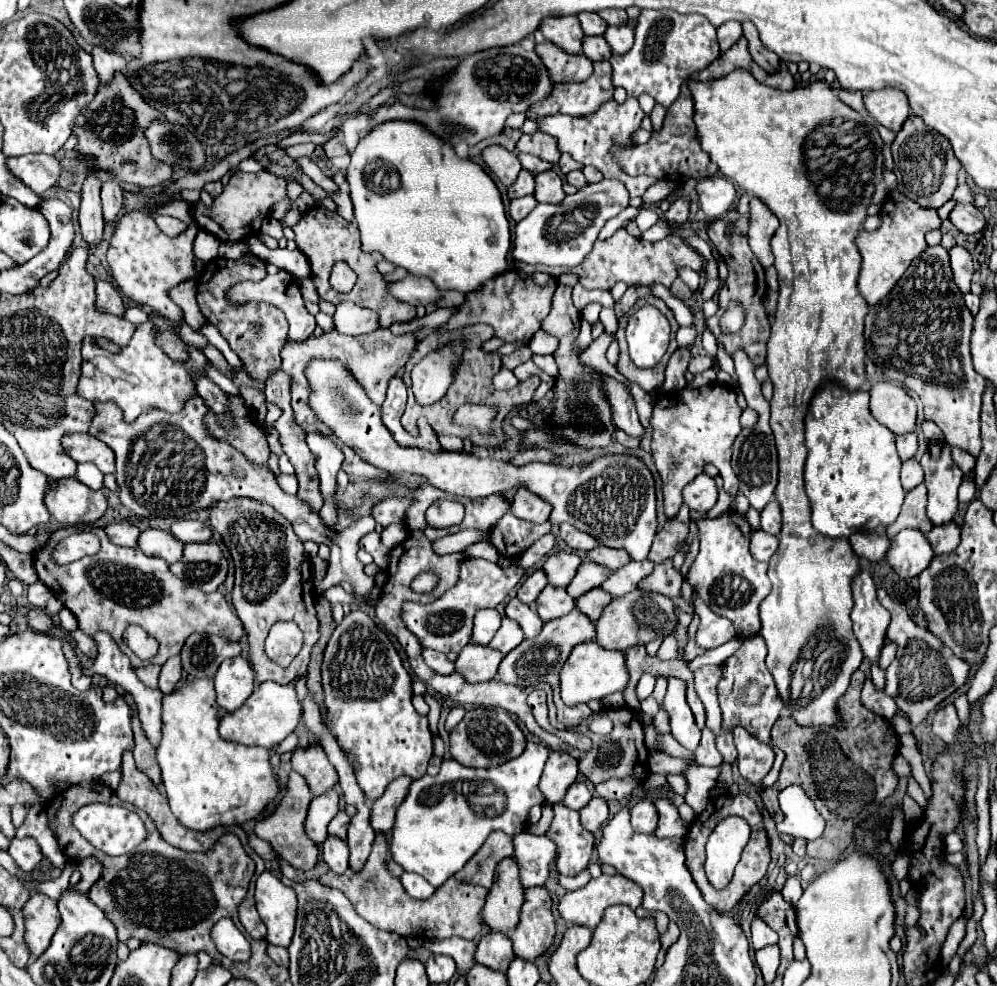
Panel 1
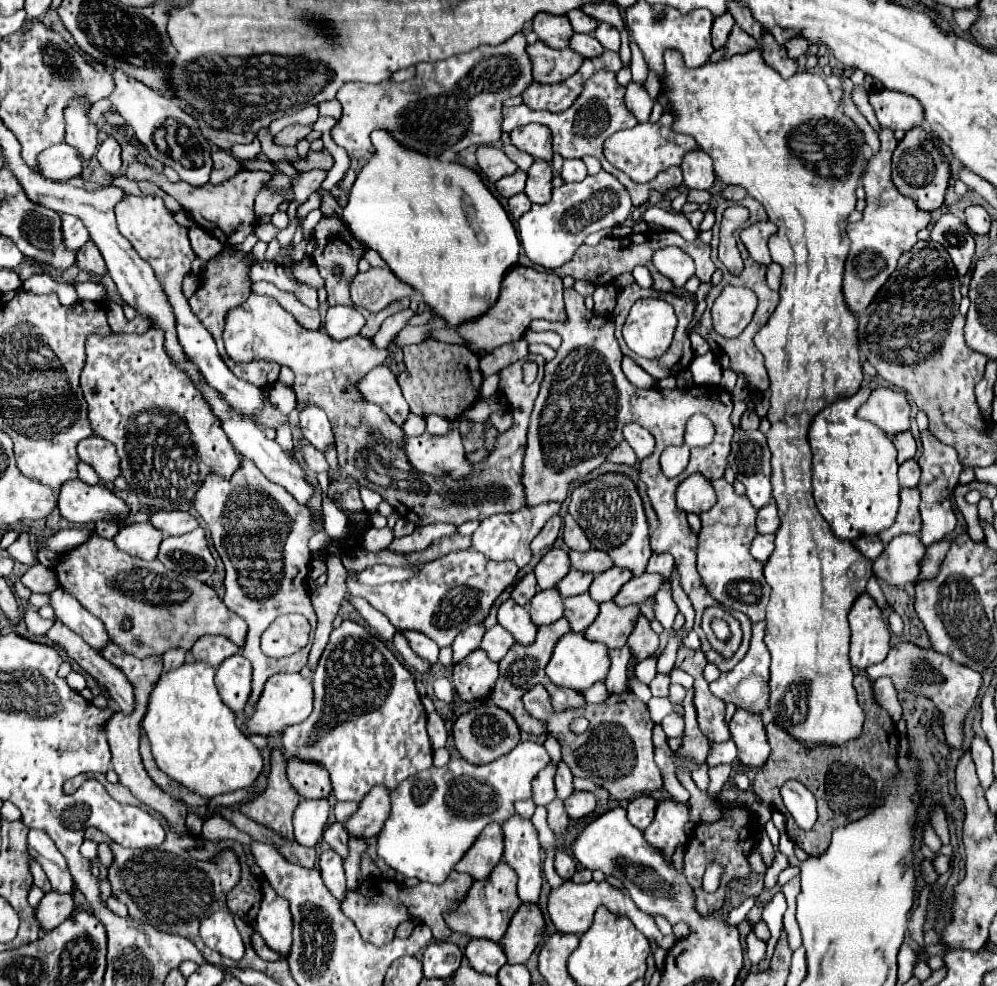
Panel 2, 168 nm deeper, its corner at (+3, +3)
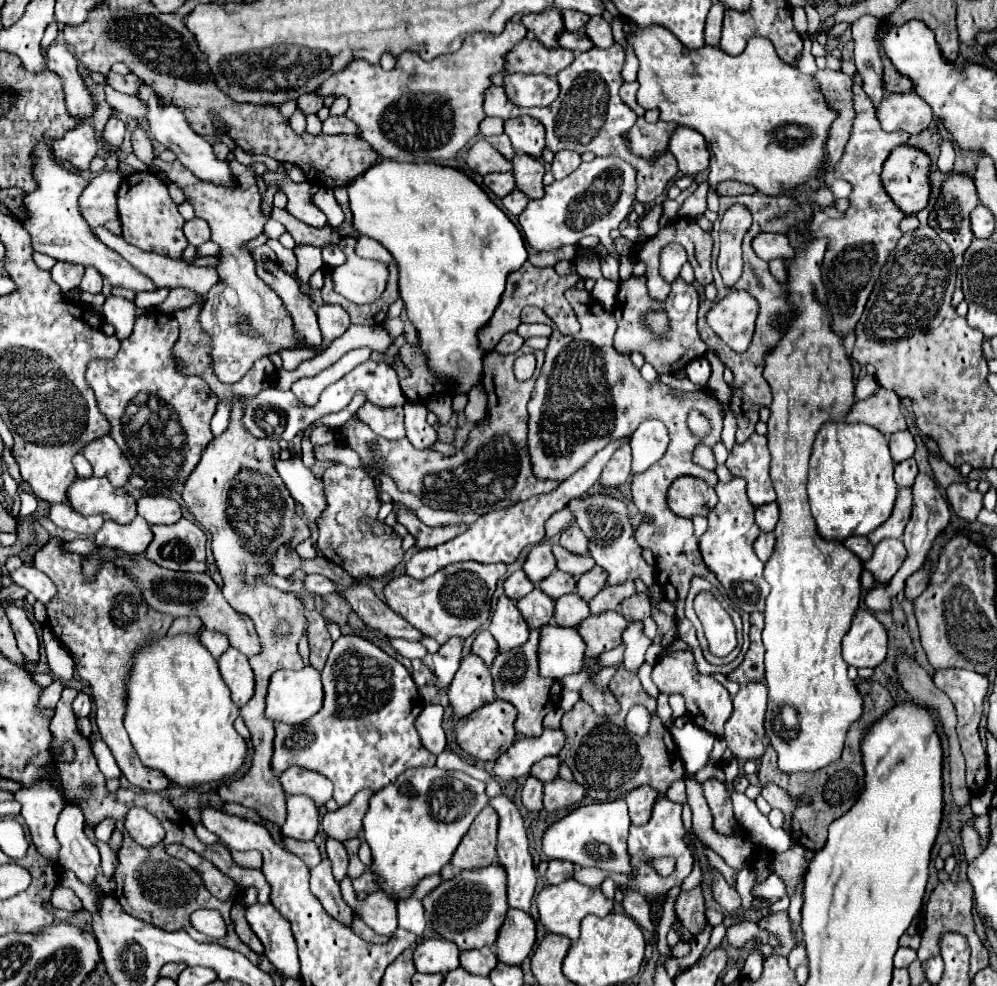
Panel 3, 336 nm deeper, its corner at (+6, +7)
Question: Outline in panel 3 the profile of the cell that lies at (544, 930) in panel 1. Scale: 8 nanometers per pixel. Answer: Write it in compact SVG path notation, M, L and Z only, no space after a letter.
M510 909L506 925L502 925L498 933L496 955L500 961L508 965L520 965L532 951L534 941L536 941L534 919L520 909Z

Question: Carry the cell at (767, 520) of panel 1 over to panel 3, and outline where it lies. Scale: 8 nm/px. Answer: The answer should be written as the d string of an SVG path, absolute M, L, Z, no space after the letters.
M766 503L756 507L756 525L762 531L772 531L778 521L778 503Z

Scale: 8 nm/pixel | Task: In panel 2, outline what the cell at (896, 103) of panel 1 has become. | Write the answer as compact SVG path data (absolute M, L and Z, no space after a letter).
M883 89L871 93L869 103L873 105L881 127L907 131L915 125L923 125L923 105L919 105L919 101L911 95Z

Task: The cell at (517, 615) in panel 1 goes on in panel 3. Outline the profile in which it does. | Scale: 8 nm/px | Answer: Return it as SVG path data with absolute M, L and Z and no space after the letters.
M502 595L498 599L498 605L490 619L488 631L498 641L500 651L508 651L508 649L524 645L528 641L528 633L530 633L516 603L512 599L508 599L506 595Z

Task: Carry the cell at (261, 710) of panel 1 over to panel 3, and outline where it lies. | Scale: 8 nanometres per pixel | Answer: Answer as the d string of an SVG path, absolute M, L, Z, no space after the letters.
M306 665L300 671L286 671L280 669L270 677L270 685L268 685L268 695L266 695L266 717L272 721L280 721L280 723L288 723L288 725L296 725L306 721L308 717L312 717L314 713L320 711L322 705L322 683L320 683L320 671L312 669L310 665Z

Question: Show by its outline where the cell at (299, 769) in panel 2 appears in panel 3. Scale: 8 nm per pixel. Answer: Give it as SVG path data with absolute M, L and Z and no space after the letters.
M288 767L280 775L280 783L286 795L308 795L316 805L324 805L332 797L332 783L324 775L304 767Z

